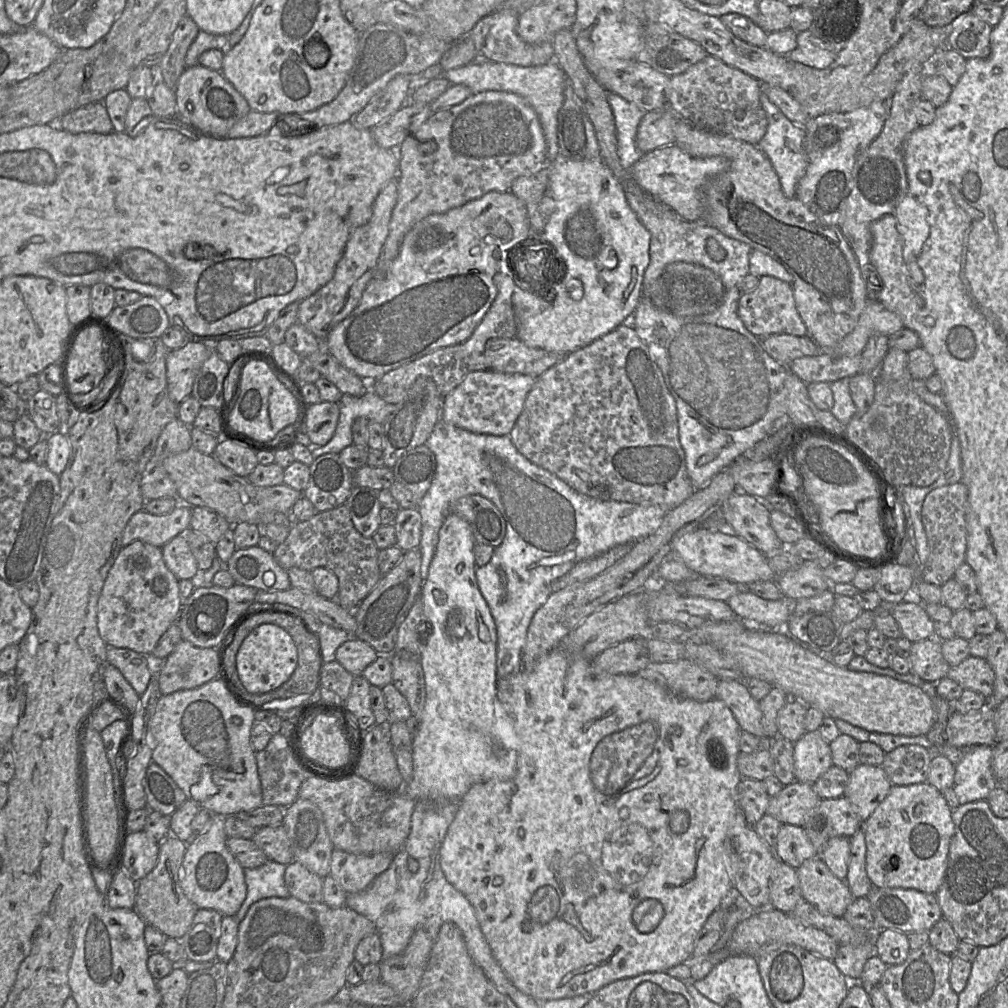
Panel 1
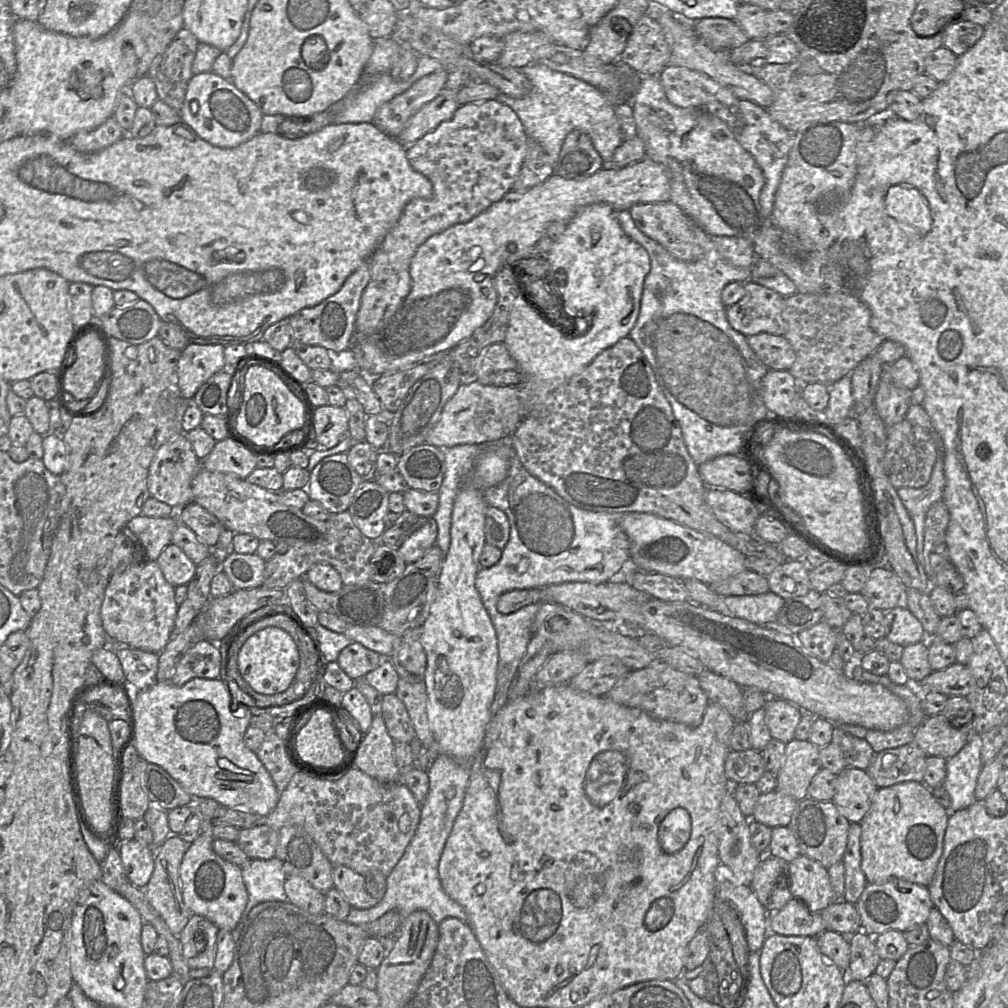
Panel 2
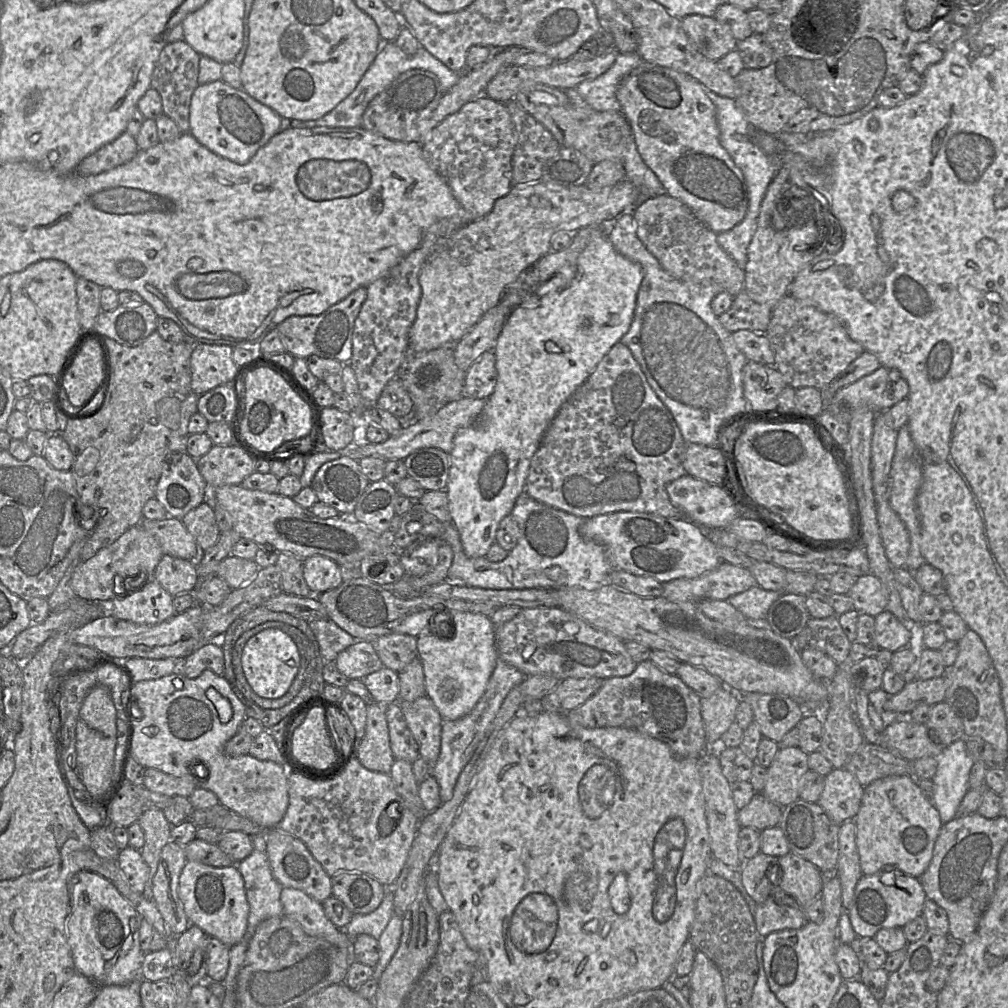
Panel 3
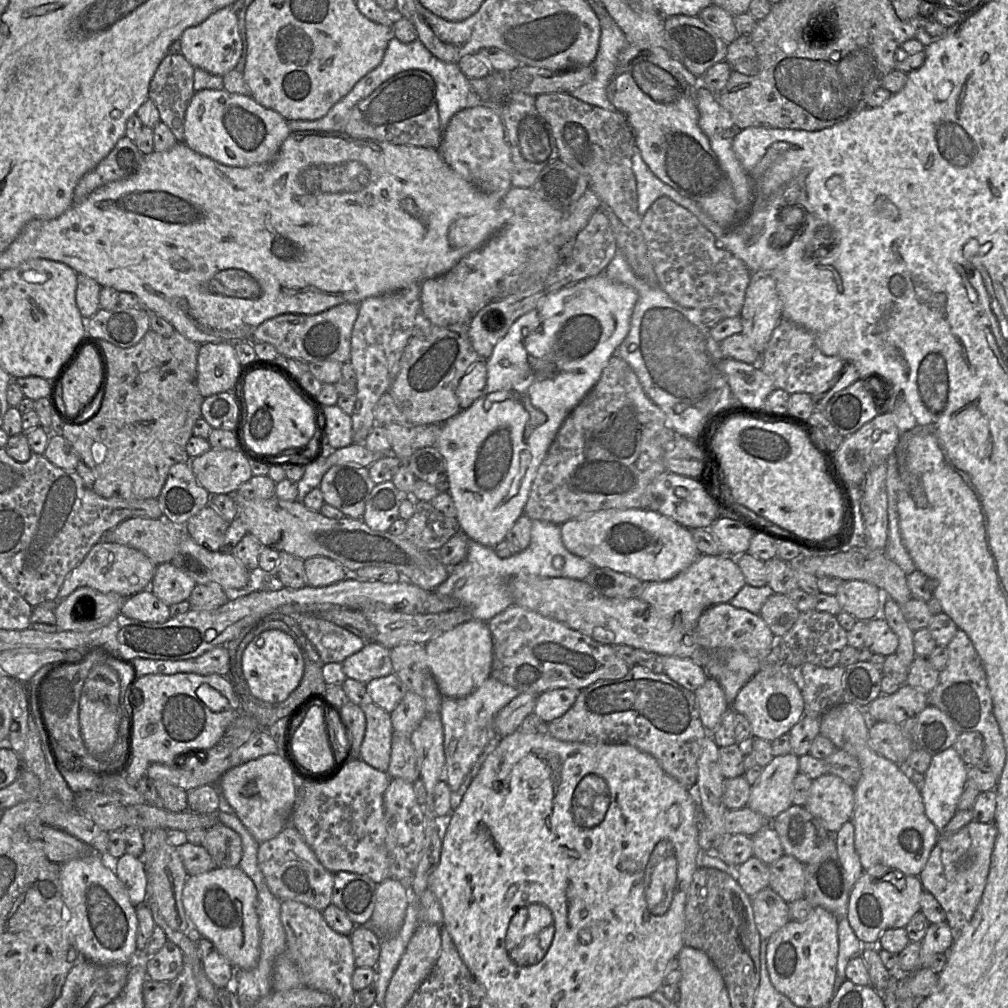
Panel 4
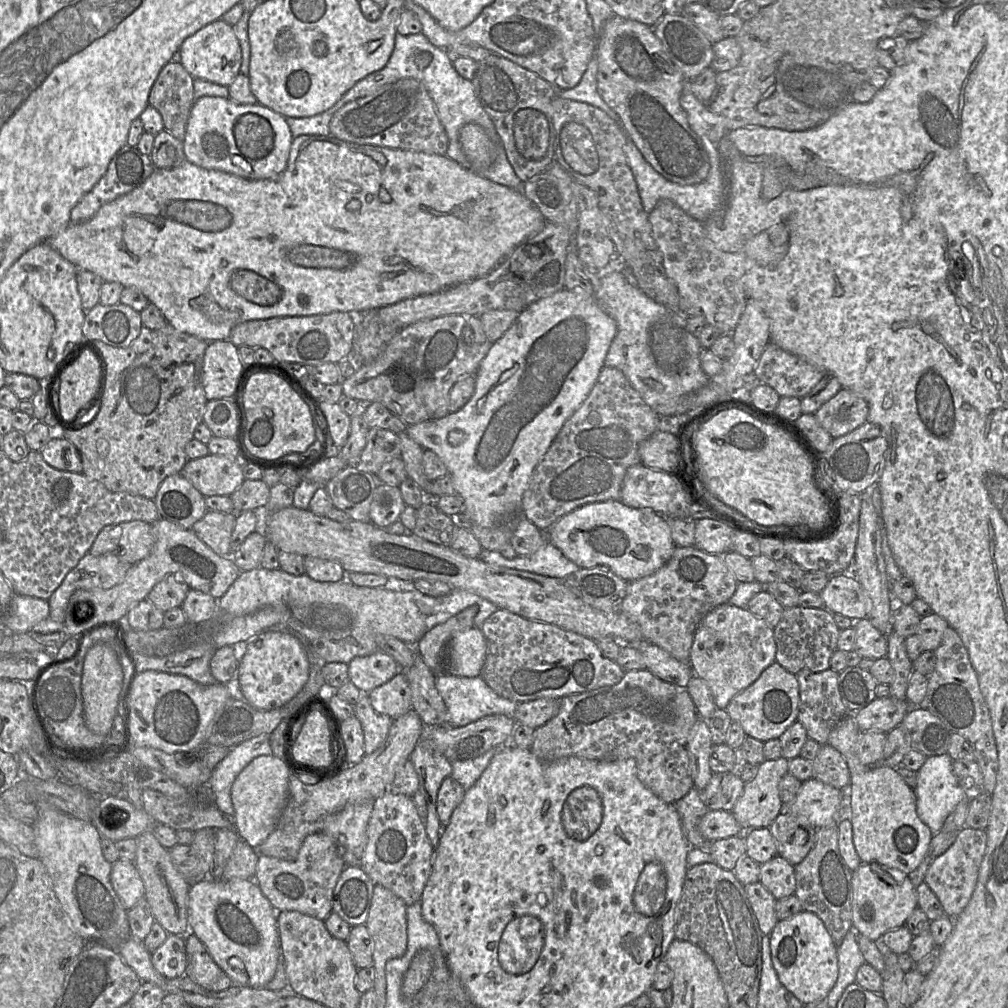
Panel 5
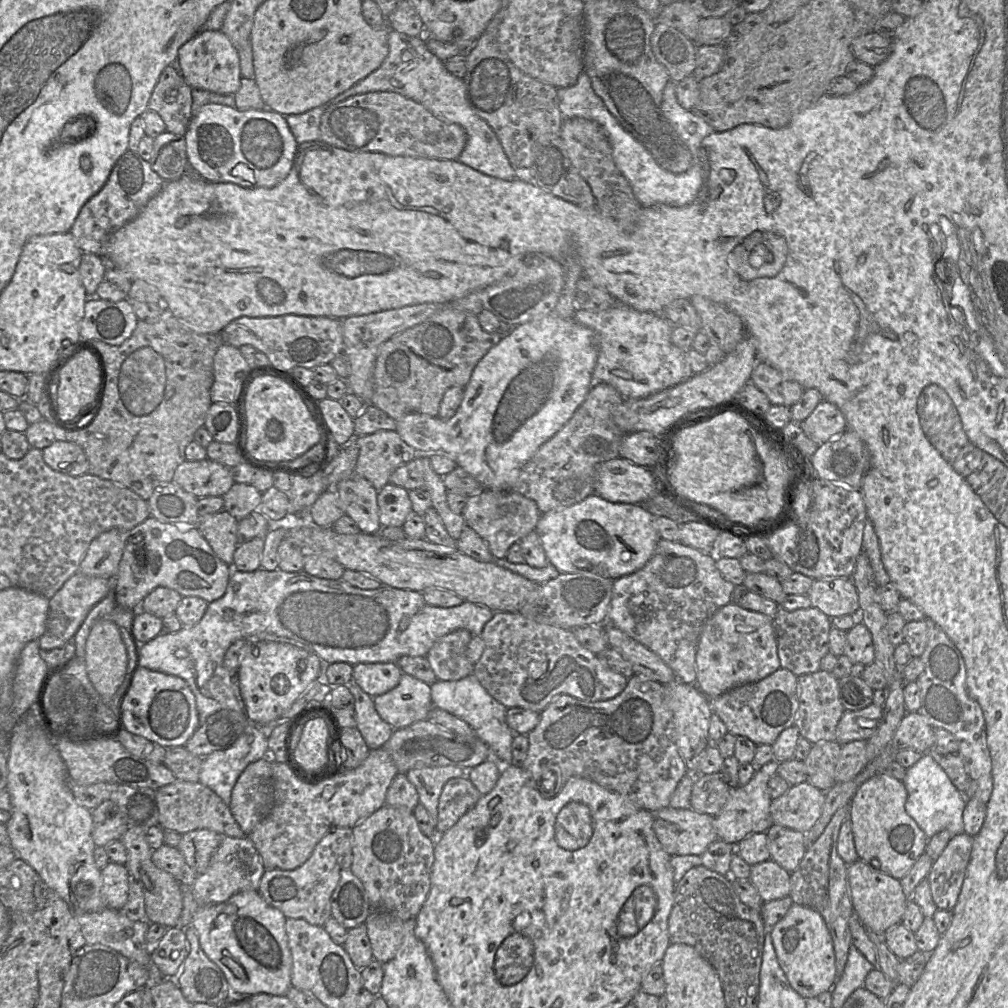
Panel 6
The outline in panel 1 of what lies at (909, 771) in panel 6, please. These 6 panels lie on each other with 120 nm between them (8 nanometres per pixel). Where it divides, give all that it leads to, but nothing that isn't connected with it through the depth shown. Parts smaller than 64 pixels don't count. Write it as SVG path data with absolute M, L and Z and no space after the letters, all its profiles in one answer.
M976 745L955 765L953 790L960 805L987 800L990 792L999 786L992 773L993 746Z

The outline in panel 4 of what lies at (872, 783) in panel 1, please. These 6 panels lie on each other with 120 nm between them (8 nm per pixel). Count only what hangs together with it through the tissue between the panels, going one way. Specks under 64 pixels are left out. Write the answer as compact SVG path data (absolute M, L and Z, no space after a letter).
M825 773L812 780L804 807L830 834L835 834L845 822L851 820L854 788L840 777Z

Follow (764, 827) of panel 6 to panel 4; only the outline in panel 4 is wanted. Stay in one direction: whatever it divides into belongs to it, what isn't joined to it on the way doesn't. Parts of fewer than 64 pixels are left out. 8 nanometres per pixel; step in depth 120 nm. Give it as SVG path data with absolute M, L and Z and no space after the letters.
M791 752L775 756L751 785L747 806L772 821L792 805L793 780L799 773L799 757Z

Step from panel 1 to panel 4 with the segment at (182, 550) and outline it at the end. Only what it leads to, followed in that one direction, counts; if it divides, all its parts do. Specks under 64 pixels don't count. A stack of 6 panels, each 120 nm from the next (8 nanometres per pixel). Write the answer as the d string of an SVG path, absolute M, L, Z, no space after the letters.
M171 562L156 566L149 589L166 605L189 600L195 581Z

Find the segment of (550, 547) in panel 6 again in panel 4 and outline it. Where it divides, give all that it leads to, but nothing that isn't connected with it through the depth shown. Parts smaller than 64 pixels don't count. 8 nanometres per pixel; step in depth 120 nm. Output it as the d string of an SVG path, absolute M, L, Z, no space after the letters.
M600 510L585 517L566 521L560 525L560 528L563 544L569 552L586 559L594 567L610 568L634 576L643 582L661 582L672 579L700 556L690 529L653 510Z

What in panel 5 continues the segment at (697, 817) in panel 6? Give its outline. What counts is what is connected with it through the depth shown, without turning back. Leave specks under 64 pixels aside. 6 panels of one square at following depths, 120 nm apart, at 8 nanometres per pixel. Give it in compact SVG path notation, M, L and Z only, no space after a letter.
M708 810L698 822L698 830L707 842L742 835L746 831L730 811Z

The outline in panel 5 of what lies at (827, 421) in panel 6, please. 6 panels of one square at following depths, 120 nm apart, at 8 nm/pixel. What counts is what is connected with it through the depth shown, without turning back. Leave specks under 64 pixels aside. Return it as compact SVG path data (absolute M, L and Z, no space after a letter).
M841 389L814 413L817 422L833 439L850 433L867 422L867 401L849 389Z

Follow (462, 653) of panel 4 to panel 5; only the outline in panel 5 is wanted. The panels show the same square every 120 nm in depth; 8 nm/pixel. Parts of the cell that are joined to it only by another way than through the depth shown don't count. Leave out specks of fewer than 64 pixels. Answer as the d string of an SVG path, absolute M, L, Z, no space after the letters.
M478 627L457 633L447 649L446 671L461 677L477 677L481 673L487 651L486 638Z

